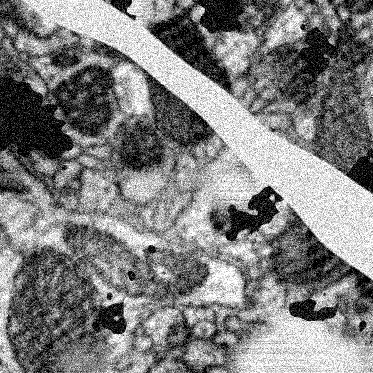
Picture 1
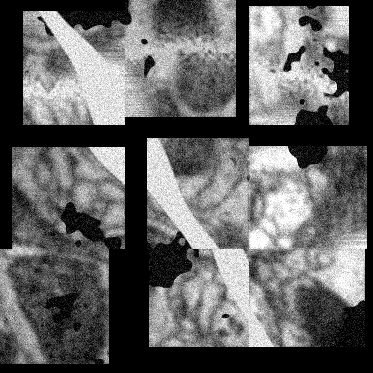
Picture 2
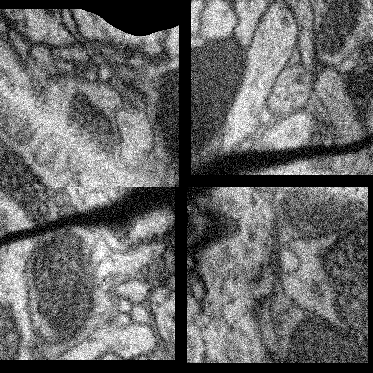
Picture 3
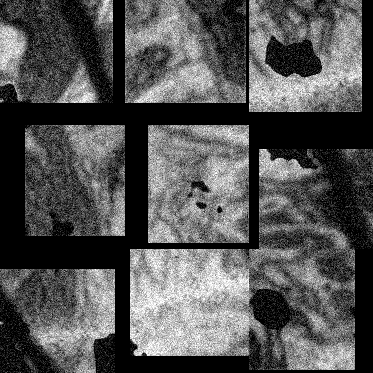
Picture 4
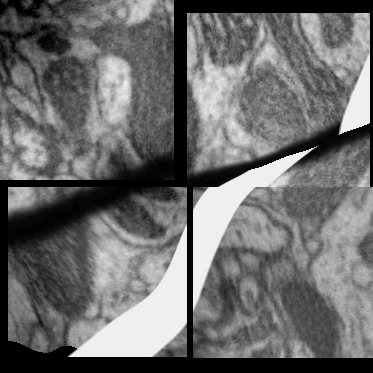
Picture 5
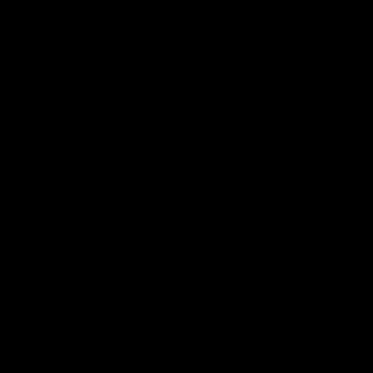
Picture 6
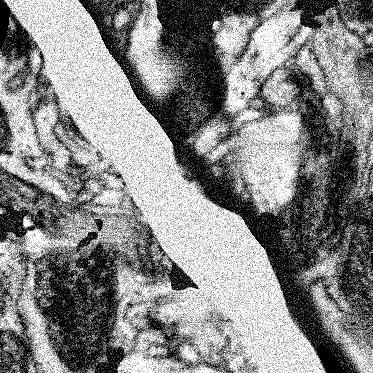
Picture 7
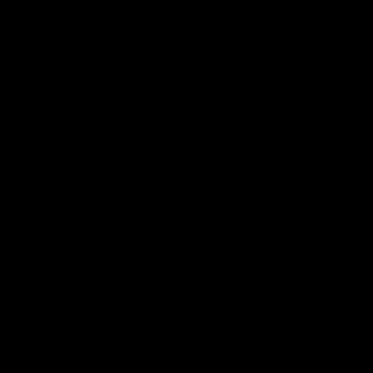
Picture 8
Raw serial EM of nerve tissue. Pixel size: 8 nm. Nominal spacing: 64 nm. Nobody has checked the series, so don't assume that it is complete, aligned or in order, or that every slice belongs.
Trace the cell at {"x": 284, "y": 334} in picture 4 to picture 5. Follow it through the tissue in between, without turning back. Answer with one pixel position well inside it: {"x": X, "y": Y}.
{"x": 34, "y": 143}

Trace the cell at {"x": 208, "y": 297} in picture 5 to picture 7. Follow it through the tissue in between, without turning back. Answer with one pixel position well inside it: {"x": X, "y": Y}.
{"x": 168, "y": 314}

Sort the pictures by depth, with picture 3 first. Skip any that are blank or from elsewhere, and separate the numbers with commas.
3, 7, 2, 1, 5, 4

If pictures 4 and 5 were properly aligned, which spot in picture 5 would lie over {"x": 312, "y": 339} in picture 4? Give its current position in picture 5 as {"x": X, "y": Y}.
{"x": 38, "y": 117}

